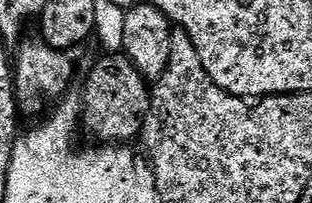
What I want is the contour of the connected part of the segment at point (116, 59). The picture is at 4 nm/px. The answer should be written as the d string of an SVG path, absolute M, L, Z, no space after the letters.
M105 52L104 58L88 73L82 96L82 129L96 143L132 143L141 136L150 100L149 82L138 66L123 52Z

